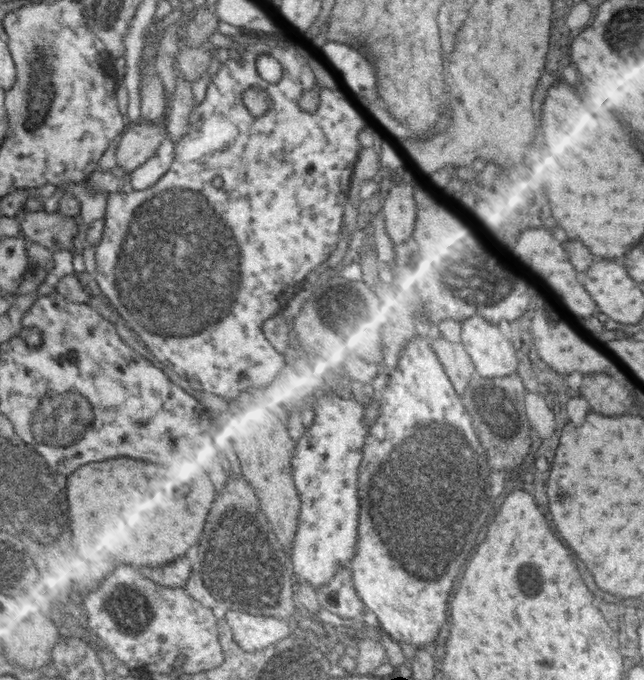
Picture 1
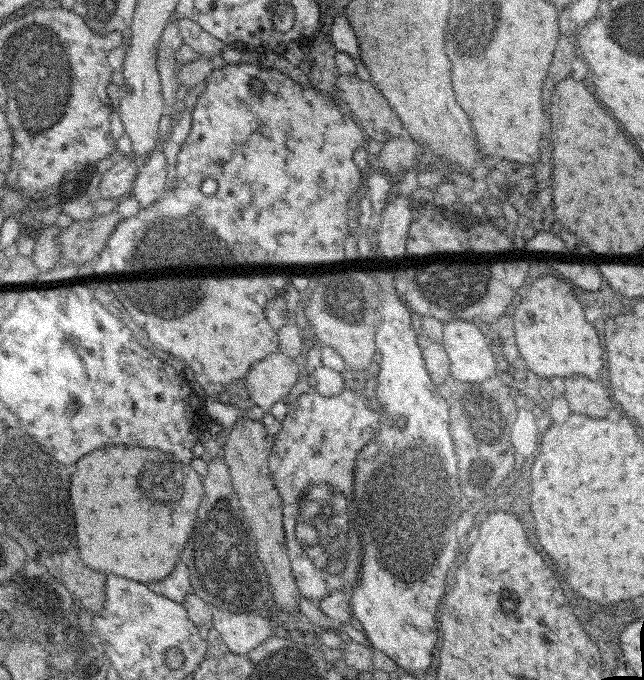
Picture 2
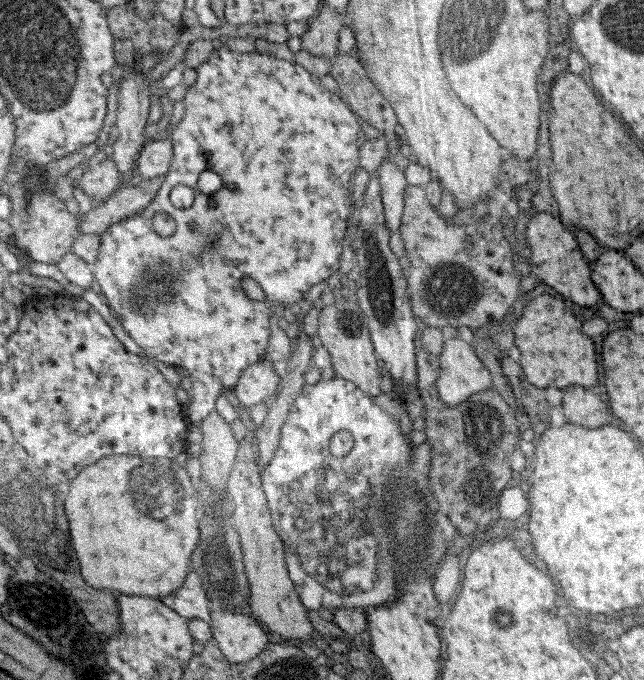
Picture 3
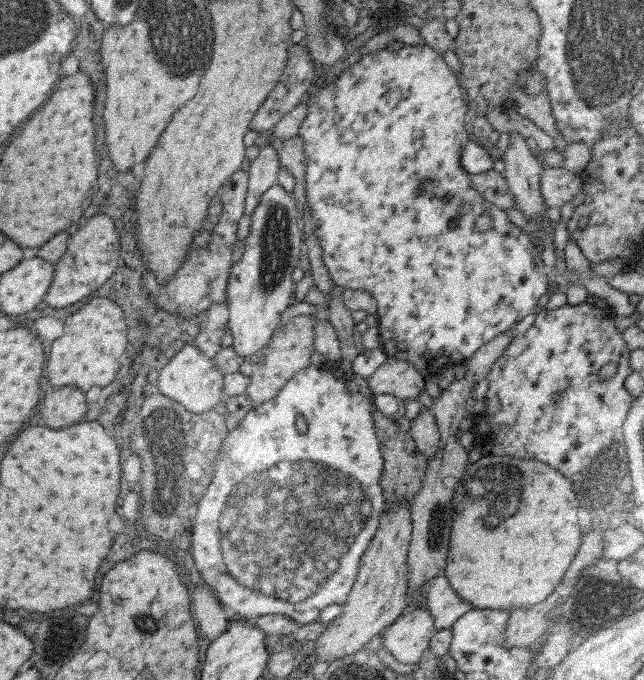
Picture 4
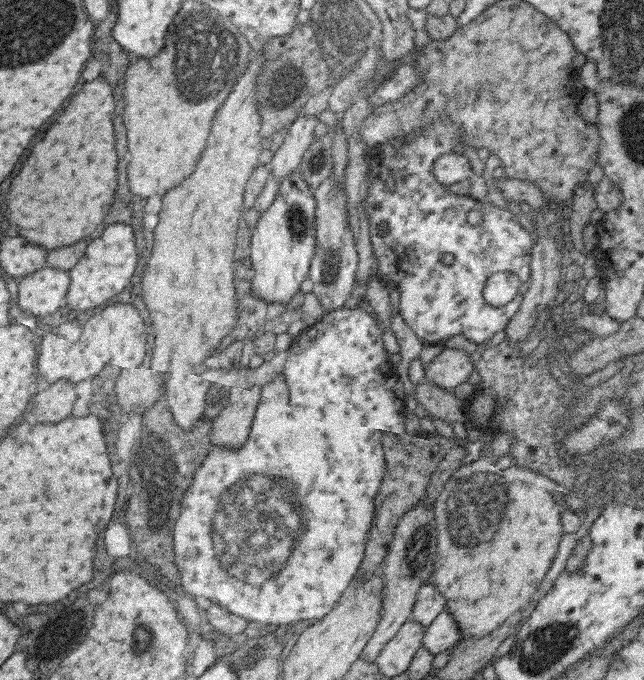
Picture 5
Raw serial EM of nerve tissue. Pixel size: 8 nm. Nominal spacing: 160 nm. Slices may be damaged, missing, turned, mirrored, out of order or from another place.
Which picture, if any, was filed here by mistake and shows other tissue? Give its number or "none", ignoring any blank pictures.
none

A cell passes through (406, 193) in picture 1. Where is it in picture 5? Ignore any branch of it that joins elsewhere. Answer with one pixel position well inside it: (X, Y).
(299, 134)

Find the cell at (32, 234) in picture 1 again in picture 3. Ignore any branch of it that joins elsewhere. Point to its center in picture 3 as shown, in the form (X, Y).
(126, 201)

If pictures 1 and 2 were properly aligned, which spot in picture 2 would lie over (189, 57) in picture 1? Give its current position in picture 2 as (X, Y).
(181, 79)

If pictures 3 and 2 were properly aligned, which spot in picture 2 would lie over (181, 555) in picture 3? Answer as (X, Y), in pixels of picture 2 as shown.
(181, 548)

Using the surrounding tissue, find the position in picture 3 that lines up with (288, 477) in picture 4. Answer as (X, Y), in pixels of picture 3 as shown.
(355, 477)

